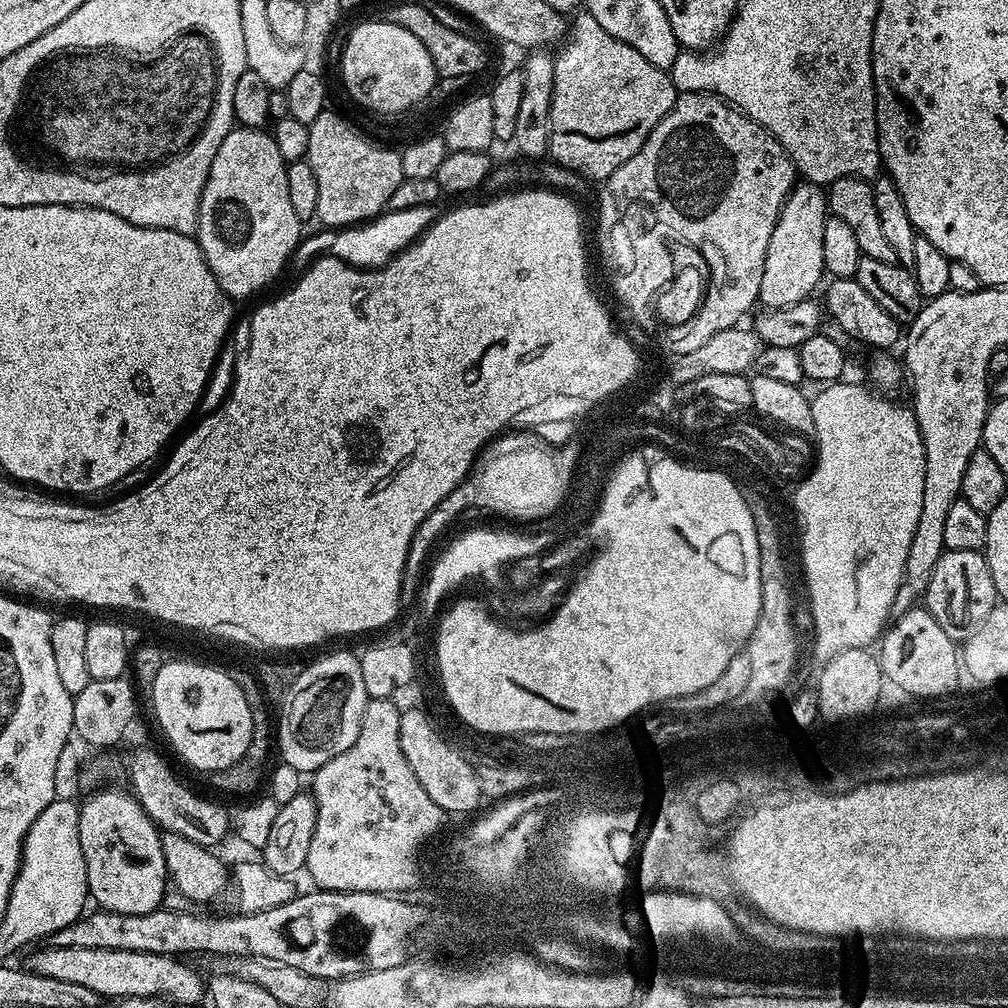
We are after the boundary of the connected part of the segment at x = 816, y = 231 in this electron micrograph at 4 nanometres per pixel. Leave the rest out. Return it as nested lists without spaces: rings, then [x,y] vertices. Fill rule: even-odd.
[[[797,183],[784,199],[774,234],[770,234],[770,246],[766,246],[766,266],[762,270],[759,298],[764,308],[794,306],[809,299],[812,291],[821,287],[826,276],[822,258],[822,230],[826,230],[829,215],[828,198],[819,184]]]

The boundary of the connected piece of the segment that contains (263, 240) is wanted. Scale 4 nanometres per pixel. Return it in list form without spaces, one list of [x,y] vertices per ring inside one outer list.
[[[233,127],[232,132],[226,134],[226,142],[222,142],[222,146],[218,146],[218,154],[214,154],[214,166],[210,166],[210,174],[206,178],[206,186],[202,190],[200,209],[198,210],[198,226],[194,236],[195,239],[200,241],[200,249],[214,274],[214,278],[218,278],[218,286],[222,286],[222,290],[229,298],[252,296],[255,292],[262,291],[280,271],[285,271],[289,267],[289,260],[301,242],[302,232],[300,232],[300,228],[302,228],[302,221],[298,218],[298,214],[294,214],[294,205],[290,202],[290,194],[286,187],[287,169],[288,164],[282,158],[282,154],[278,154],[278,146],[274,146],[274,138],[271,131],[259,128]]]

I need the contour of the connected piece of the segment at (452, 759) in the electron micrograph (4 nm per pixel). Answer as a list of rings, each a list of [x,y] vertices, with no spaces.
[[[405,707],[400,713],[400,741],[402,754],[406,754],[406,762],[410,762],[410,770],[418,782],[422,782],[422,790],[438,802],[445,814],[452,812],[472,812],[482,802],[477,769],[468,765],[468,758],[460,753],[453,754],[449,748],[437,740],[439,734],[434,734],[421,715],[421,707]]]

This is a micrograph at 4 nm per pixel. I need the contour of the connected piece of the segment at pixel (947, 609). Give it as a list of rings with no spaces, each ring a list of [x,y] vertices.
[[[945,550],[938,558],[938,566],[934,566],[934,574],[930,574],[930,586],[922,597],[923,607],[938,618],[938,626],[942,626],[942,630],[957,642],[971,638],[982,627],[982,622],[986,622],[997,602],[987,555],[974,550]]]

